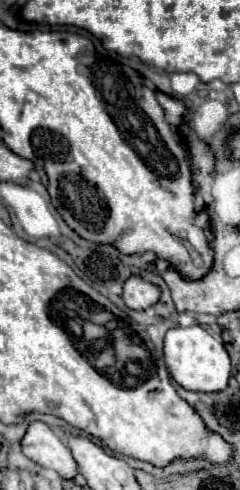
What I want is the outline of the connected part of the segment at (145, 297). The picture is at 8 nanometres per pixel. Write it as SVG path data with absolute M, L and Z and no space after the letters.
M130 277L124 283L124 293L122 293L124 305L134 311L144 311L146 307L152 307L160 299L160 289L142 277Z

